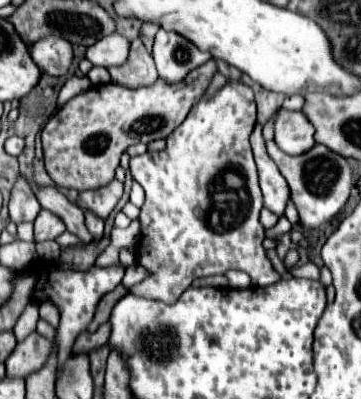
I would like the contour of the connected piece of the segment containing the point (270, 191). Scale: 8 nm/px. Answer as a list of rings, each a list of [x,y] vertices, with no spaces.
[[[255,126],[251,134],[251,146],[255,154],[255,164],[259,168],[259,182],[265,198],[265,208],[277,216],[283,216],[291,192],[285,176],[279,172],[277,164],[267,156],[265,140],[261,136],[261,126]]]

